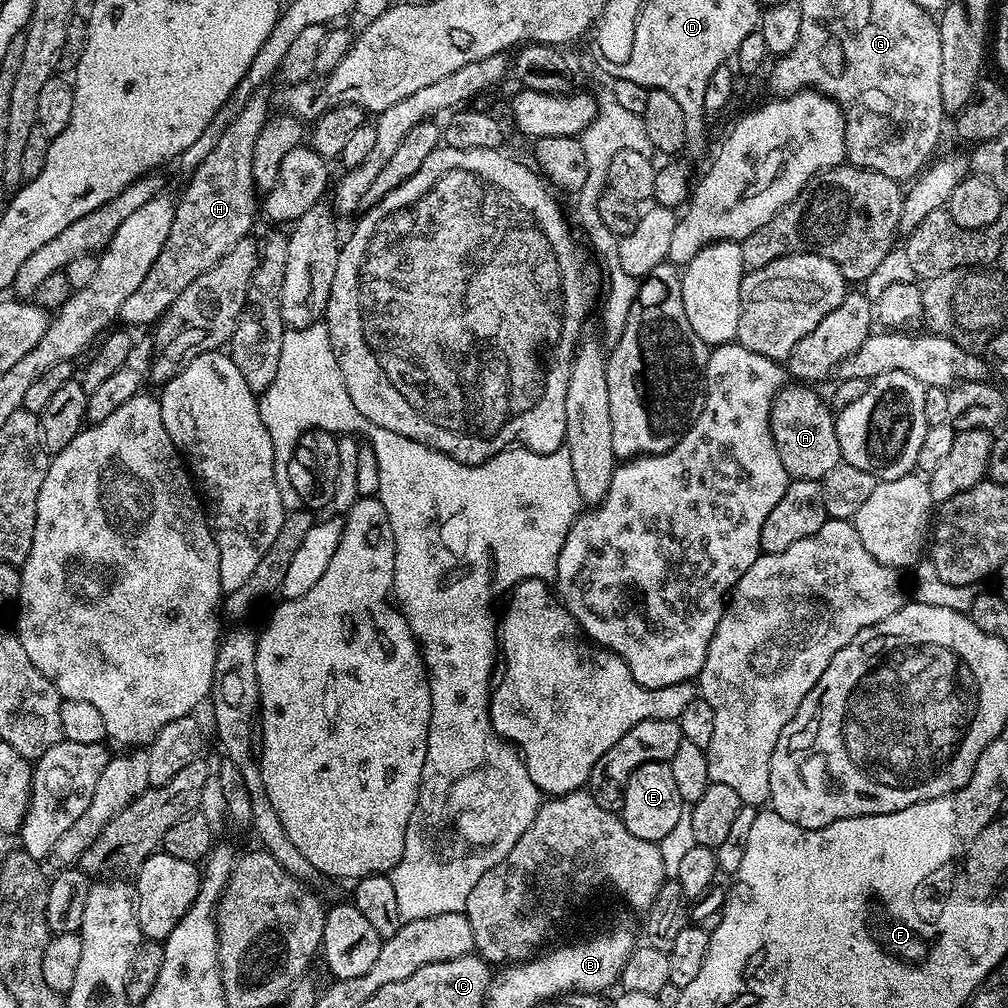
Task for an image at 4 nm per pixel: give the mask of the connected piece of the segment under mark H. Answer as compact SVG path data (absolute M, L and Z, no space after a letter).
M264 90L253 92L248 97L248 101L240 108L239 114L233 118L232 123L226 126L226 130L220 141L214 146L214 150L210 150L210 154L206 154L206 158L197 168L191 169L189 176L192 177L188 180L188 189L185 190L184 197L179 197L176 205L176 220L172 224L170 238L166 242L162 254L158 254L154 266L150 266L150 274L146 274L142 286L138 286L138 290L134 294L130 294L130 298L126 298L126 302L122 306L120 316L126 323L155 325L164 315L165 310L174 302L174 298L178 298L178 294L182 294L182 290L186 290L186 286L190 286L190 282L194 282L194 278L198 278L198 274L213 268L223 258L224 253L229 252L239 240L245 239L251 233L248 231L251 230L252 223L256 220L256 208L258 212L258 200L255 200L258 193L252 169L254 142L258 142L258 134L263 130L264 123L269 116L267 94L264 93Z

